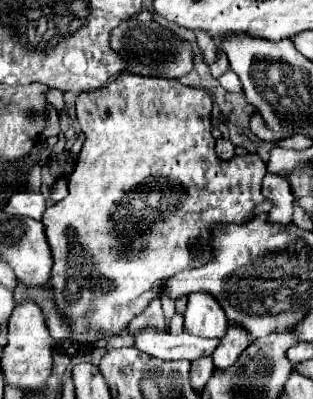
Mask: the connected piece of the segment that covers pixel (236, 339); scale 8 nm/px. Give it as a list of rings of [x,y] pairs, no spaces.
[[[228,325],[226,335],[222,337],[220,345],[214,349],[212,353],[212,361],[218,369],[226,369],[228,365],[236,363],[238,355],[248,347],[250,337],[246,333],[246,329],[242,329],[240,325]]]

